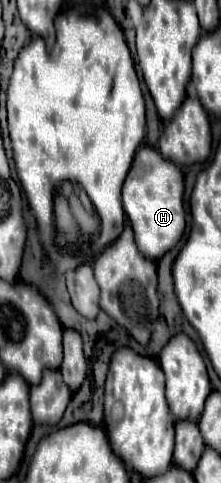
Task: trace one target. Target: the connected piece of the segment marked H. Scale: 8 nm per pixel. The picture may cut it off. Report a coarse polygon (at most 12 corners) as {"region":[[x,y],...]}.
{"region":[[142,146],[122,204],[144,258],[186,230],[184,176]]}

